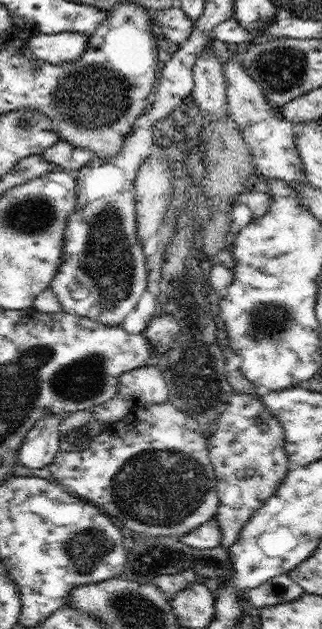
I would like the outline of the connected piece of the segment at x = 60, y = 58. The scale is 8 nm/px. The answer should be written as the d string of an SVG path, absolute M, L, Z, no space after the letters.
M70 30L55 35L33 34L27 43L38 58L52 64L60 64L80 58L89 38L87 34Z

